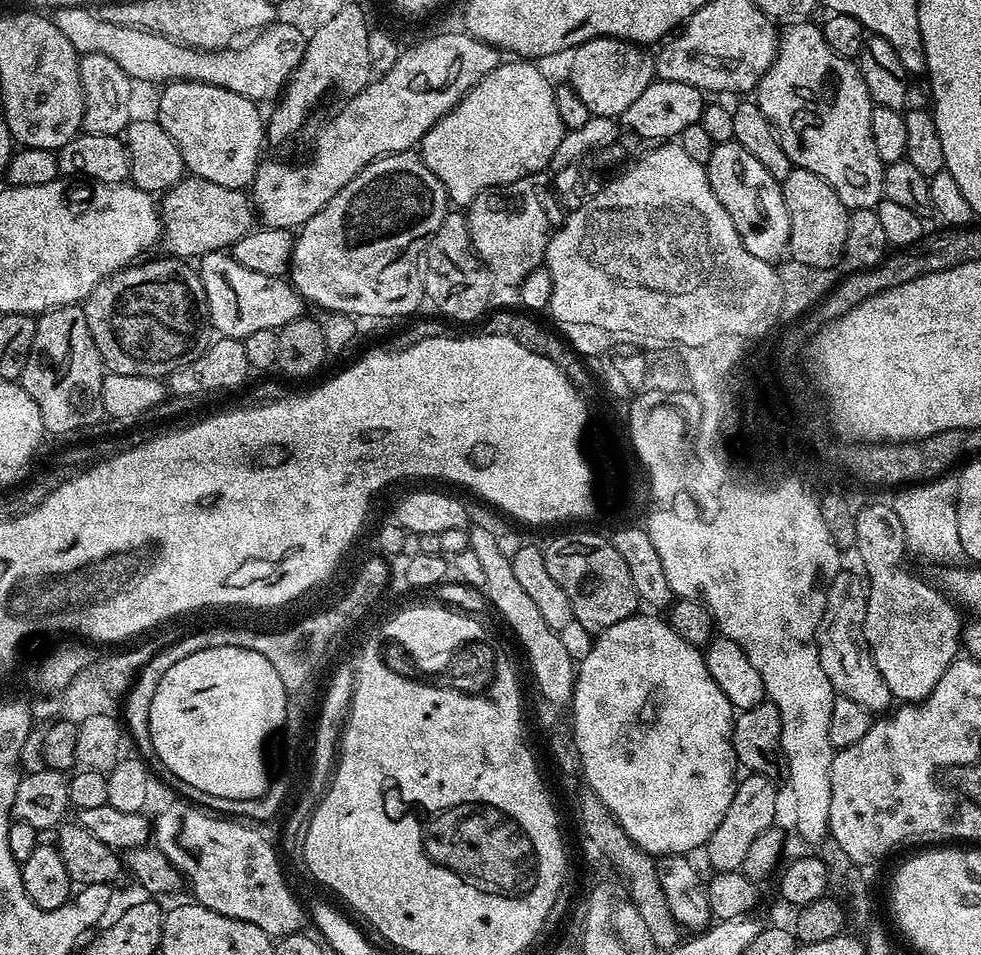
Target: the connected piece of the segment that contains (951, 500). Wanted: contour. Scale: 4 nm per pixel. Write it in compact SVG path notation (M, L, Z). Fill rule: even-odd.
M937 478L923 484L905 487L895 493L896 500L891 501L891 506L898 514L898 522L902 522L904 531L904 542L909 549L912 548L920 556L925 556L925 561L935 562L943 565L951 565L964 556L962 542L958 538L958 518L956 517L956 489L958 487L955 479Z

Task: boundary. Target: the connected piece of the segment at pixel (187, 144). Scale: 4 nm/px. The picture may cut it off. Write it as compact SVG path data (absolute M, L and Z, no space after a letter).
M174 80L171 81L159 89L160 101L156 104L156 113L154 113L155 119L162 126L162 130L166 130L166 134L170 134L170 138L174 138L174 142L178 146L178 150L182 154L184 159L184 167L189 173L198 178L202 178L206 182L218 182L218 186L230 186L231 188L247 189L249 185L255 181L256 172L260 169L262 163L262 155L260 151L266 148L265 137L265 117L260 117L257 101L247 100L242 98L242 94L234 94L230 90L226 90L222 86L210 86L209 84L203 84L202 82L190 82L189 80Z

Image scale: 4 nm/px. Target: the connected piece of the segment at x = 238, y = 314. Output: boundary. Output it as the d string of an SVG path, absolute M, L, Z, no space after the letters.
M227 251L199 257L198 271L206 290L212 327L221 337L243 338L254 334L254 330L279 330L300 319L305 311L305 301L300 299L287 279L246 270L246 266L242 266L242 262L235 260Z

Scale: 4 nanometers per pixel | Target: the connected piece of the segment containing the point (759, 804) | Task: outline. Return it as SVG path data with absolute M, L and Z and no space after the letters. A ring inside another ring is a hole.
M748 774L737 783L734 802L730 802L730 810L726 810L726 818L722 818L722 826L714 830L706 845L708 860L716 872L739 872L742 862L746 862L746 853L754 838L766 829L773 827L776 816L776 788L773 777Z

